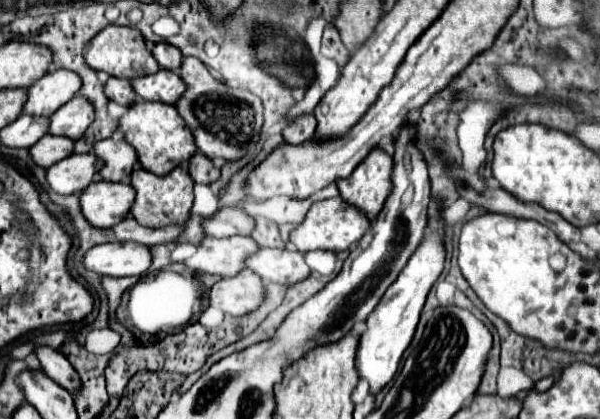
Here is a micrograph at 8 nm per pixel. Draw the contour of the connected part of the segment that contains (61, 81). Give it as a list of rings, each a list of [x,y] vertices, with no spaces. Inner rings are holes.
[[[49,70],[41,80],[33,82],[27,88],[27,100],[23,104],[21,114],[29,116],[51,116],[57,108],[69,102],[77,90],[81,88],[81,80],[75,72],[69,70]]]

